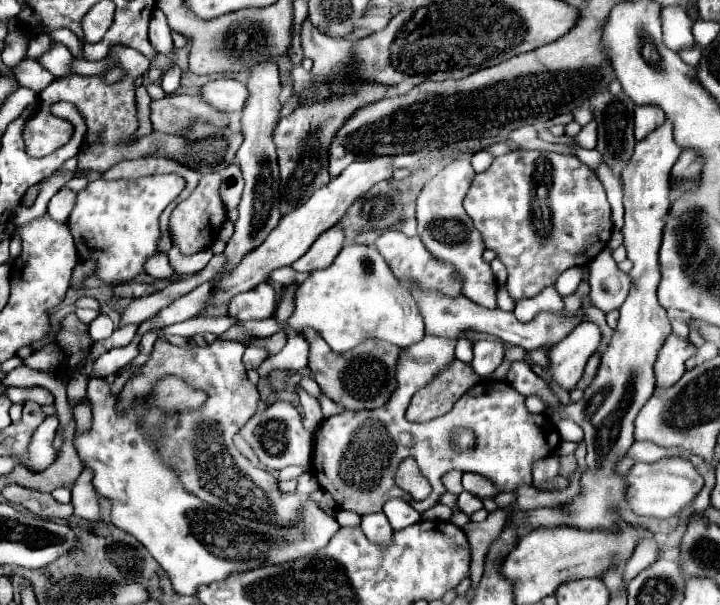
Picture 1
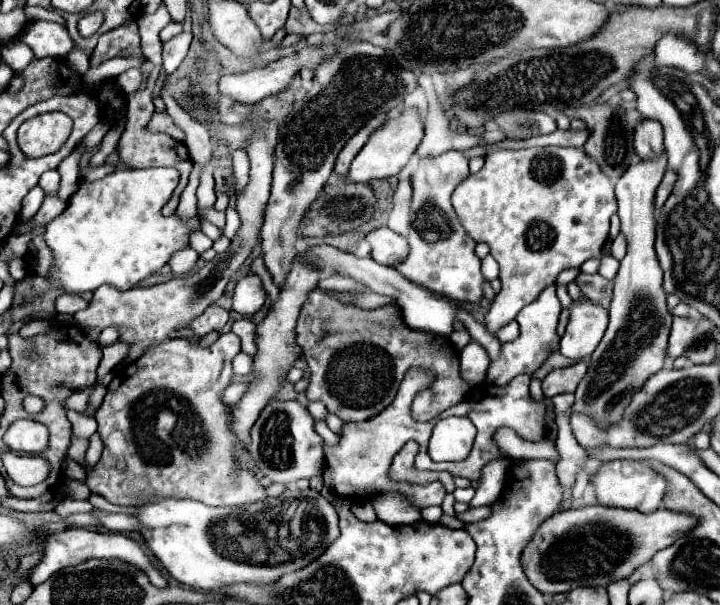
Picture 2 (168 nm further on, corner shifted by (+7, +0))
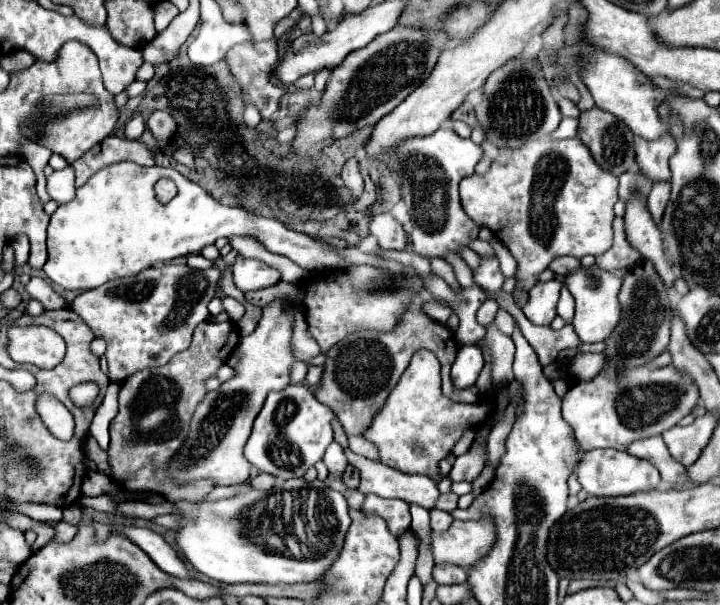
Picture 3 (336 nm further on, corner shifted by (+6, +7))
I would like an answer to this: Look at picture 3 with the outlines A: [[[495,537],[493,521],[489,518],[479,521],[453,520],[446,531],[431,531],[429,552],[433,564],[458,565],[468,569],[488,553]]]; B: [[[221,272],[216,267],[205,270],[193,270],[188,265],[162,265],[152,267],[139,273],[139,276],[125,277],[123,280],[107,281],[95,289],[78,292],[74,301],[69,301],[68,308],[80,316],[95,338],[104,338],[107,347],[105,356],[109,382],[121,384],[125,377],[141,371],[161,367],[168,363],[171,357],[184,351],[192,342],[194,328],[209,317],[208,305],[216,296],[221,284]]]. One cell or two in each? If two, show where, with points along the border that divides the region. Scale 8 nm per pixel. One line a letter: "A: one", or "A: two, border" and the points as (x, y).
A: one
B: one

